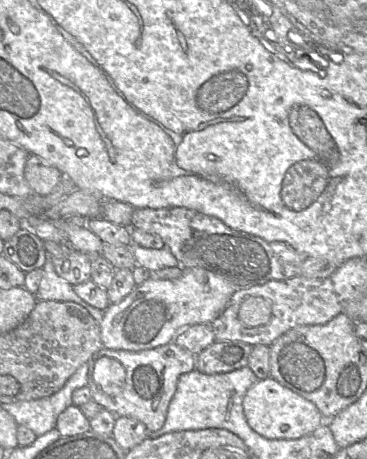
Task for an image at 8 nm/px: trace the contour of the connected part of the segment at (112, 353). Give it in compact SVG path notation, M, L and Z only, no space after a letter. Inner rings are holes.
M173 342L136 352L102 347L87 363L87 387L103 410L134 418L145 424L149 432L155 432L165 423L179 377L195 370L195 357Z

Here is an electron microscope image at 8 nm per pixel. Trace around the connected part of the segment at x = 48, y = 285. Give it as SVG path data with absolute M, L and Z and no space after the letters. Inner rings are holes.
M47 255L47 259L42 268L43 277L40 281L37 292L34 297L38 301L58 301L75 302L85 308L93 319L100 324L103 319L104 311L94 308L83 301L73 290L73 286L60 278L54 269L52 257Z

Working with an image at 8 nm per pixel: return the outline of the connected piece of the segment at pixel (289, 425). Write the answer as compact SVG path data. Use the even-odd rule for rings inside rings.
M270 376L258 380L243 398L243 411L248 425L267 439L298 439L311 434L325 420L318 408Z

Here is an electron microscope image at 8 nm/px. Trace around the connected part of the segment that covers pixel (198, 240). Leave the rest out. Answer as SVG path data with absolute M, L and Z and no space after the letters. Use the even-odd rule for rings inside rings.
M187 208L135 209L130 228L160 236L182 268L198 267L209 270L230 282L236 289L298 276L302 263L307 258L286 243L267 242L231 229L215 217Z

